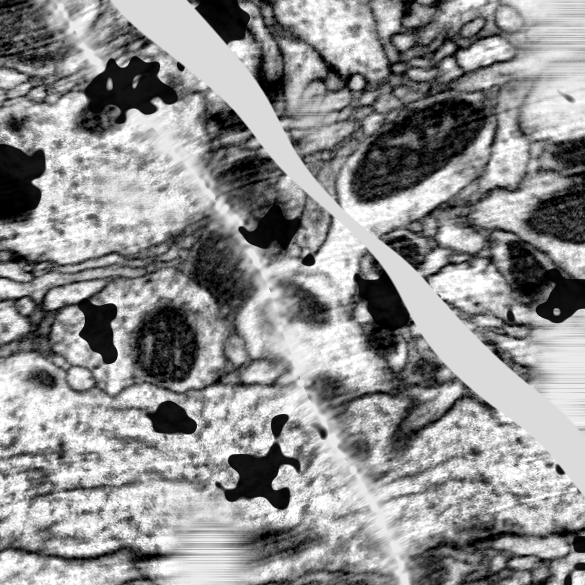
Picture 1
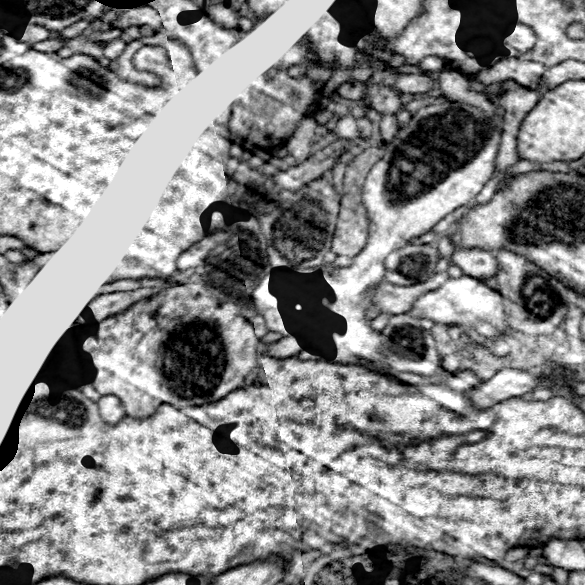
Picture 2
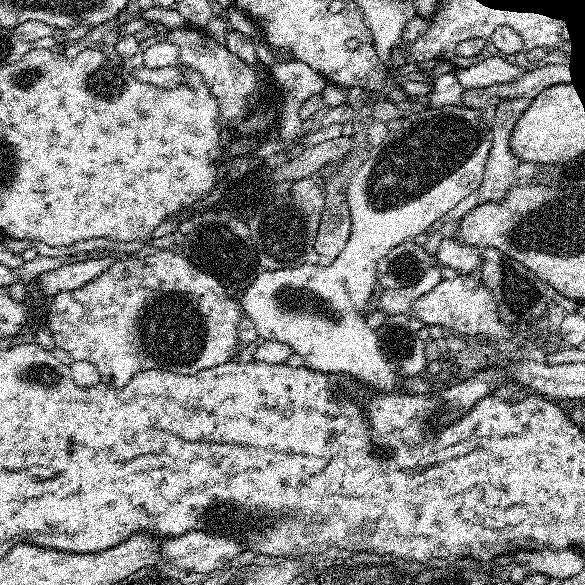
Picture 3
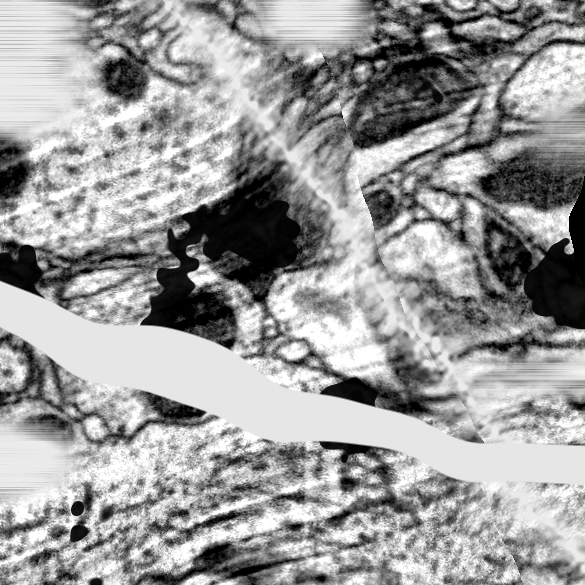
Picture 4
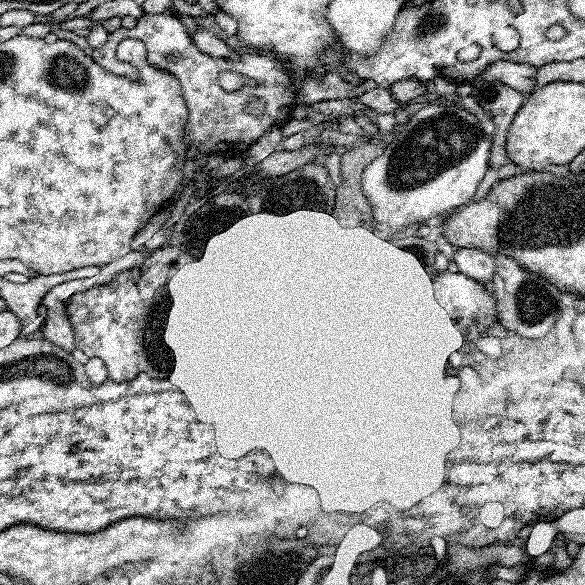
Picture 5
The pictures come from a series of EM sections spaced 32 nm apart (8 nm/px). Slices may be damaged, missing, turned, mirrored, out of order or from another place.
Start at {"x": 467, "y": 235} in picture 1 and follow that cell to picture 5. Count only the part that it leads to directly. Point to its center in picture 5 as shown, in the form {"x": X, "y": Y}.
{"x": 479, "y": 265}

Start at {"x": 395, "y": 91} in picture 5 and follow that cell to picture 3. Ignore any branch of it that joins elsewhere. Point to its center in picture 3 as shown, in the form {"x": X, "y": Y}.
{"x": 412, "y": 88}

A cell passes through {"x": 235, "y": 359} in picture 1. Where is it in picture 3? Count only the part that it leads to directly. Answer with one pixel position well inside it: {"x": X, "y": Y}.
{"x": 246, "y": 332}

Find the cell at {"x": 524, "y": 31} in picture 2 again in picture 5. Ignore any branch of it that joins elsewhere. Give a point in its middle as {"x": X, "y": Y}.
{"x": 506, "y": 38}

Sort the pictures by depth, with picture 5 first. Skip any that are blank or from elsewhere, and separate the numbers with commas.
5, 2, 4, 3, 1

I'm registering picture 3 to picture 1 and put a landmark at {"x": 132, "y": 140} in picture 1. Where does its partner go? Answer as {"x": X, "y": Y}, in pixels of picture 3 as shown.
{"x": 135, "y": 114}

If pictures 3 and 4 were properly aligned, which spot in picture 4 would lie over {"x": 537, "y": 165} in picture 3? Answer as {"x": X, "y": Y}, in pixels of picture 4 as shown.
{"x": 528, "y": 121}

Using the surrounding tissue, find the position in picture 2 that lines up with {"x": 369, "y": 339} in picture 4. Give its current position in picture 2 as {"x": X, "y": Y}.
{"x": 367, "y": 327}

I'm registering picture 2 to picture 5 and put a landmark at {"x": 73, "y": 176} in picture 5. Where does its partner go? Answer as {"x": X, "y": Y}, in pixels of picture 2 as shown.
{"x": 82, "y": 164}

